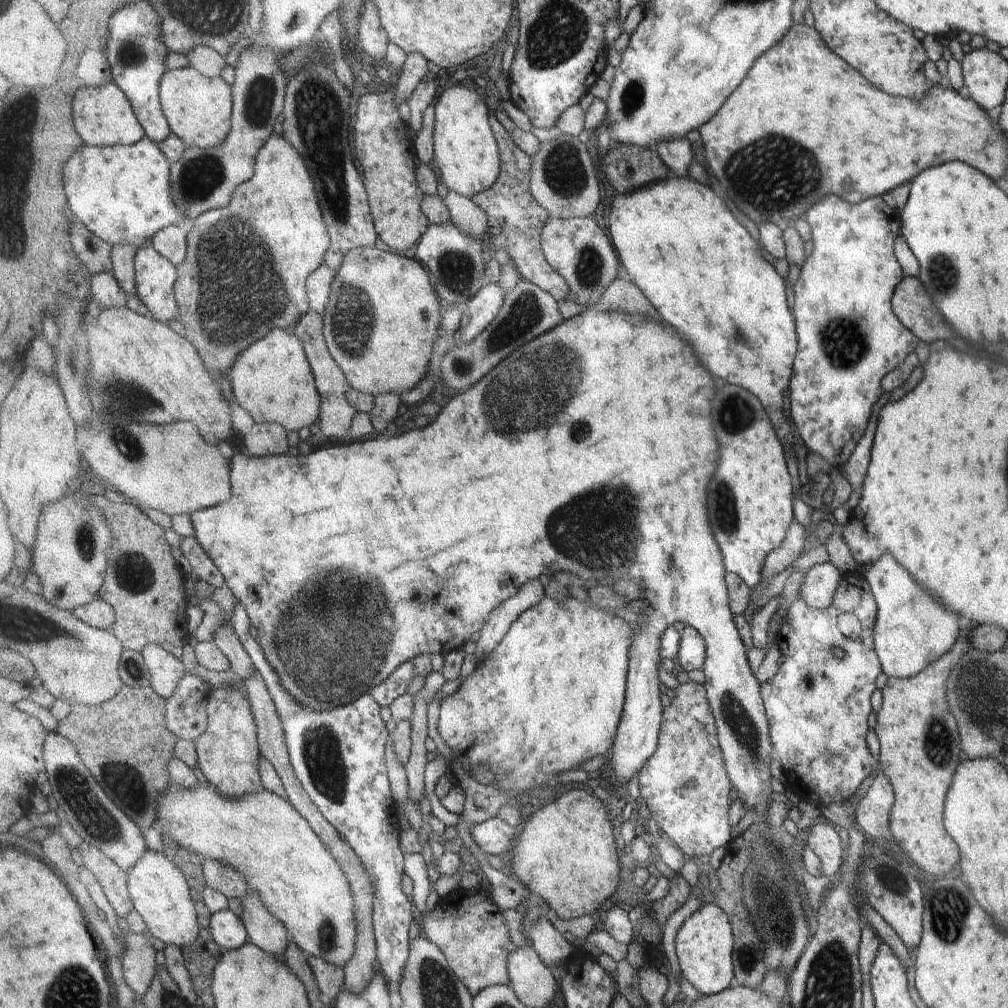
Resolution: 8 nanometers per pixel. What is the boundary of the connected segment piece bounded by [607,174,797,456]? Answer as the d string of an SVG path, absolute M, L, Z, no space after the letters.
M677 174L673 176L669 175L663 180L655 181L648 185L643 185L633 192L611 193L607 206L610 212L608 214L608 230L619 254L623 274L643 291L643 294L655 304L655 308L661 310L663 318L691 344L695 354L699 356L700 360L703 360L703 364L707 364L707 368L711 368L711 372L715 372L715 376L719 376L719 378L723 378L723 380L727 380L731 384L743 386L749 392L755 392L755 396L759 396L758 399L762 403L762 407L768 416L769 424L773 427L777 440L783 444L784 450L789 449L789 452L792 452L795 456L793 438L790 434L792 431L790 427L793 424L786 420L782 412L775 412L775 410L781 410L781 400L783 400L783 394L785 394L785 390L788 389L788 384L790 383L789 376L791 376L792 371L793 354L797 351L795 324L793 324L791 312L787 308L783 282L777 276L777 272L771 268L771 264L765 262L765 258L761 256L761 250L759 250L755 238L749 234L749 230L733 216L733 212L729 210L725 200L711 186L701 184L701 181L691 177L680 177Z

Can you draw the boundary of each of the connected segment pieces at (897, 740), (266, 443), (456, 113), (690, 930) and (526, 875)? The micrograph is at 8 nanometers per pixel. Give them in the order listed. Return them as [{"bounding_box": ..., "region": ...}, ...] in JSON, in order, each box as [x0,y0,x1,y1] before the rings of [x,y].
[{"bounding_box":[873,622,976,878],"region":[[[971,622],[970,628],[959,630],[953,646],[937,660],[926,664],[915,676],[902,679],[887,677],[884,687],[880,690],[882,703],[880,710],[876,712],[876,723],[873,728],[875,738],[879,742],[879,754],[876,758],[879,772],[887,779],[894,794],[894,803],[889,813],[891,836],[901,848],[903,857],[910,866],[915,870],[932,874],[935,878],[955,872],[955,864],[960,859],[957,845],[951,840],[942,823],[944,800],[961,758],[958,728],[948,708],[944,682],[951,668],[959,662],[961,655],[969,650],[971,641],[968,639],[968,632],[975,626],[976,624]]]},{"bounding_box":[243,422,289,457],"region":[[[255,422],[243,442],[251,457],[286,455],[289,452],[287,429],[279,423]]]},{"bounding_box":[434,83,503,198],"region":[[[459,83],[443,91],[437,98],[436,119],[434,126],[434,151],[436,162],[434,171],[441,182],[463,196],[472,198],[474,193],[480,193],[494,187],[502,174],[503,154],[500,152],[498,140],[490,123],[491,112],[487,110],[484,98],[477,95],[465,83]]]},{"bounding_box":[676,902,736,996],"region":[[[714,902],[704,904],[696,913],[692,913],[676,936],[676,953],[680,960],[682,974],[699,992],[699,996],[711,996],[726,991],[736,985],[734,973],[734,930],[730,916]]]},{"bounding_box":[512,790,621,920],"region":[[[571,790],[551,804],[537,811],[523,823],[513,848],[512,874],[517,877],[536,897],[541,896],[554,910],[559,919],[573,920],[600,910],[601,904],[613,898],[621,882],[621,866],[617,856],[617,830],[613,824],[616,811],[609,803],[589,790]]]}]

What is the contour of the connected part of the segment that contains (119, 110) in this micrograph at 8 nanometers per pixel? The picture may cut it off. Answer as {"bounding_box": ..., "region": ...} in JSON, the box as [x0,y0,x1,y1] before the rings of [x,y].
{"bounding_box":[72,82,146,147],"region":[[[115,82],[102,87],[81,87],[72,103],[74,125],[87,145],[112,147],[133,146],[146,137],[146,130],[139,122],[127,95]]]}

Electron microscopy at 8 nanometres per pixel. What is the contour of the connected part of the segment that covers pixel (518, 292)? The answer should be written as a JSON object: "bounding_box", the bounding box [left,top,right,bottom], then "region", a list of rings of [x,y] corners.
{"bounding_box":[441,279,564,390],"region":[[[522,279],[506,296],[503,308],[495,320],[473,342],[455,346],[443,356],[441,363],[442,379],[455,390],[469,390],[483,380],[503,358],[509,358],[512,352],[519,350],[525,343],[530,343],[538,336],[558,327],[564,321],[559,312],[559,301],[539,285]]]}

